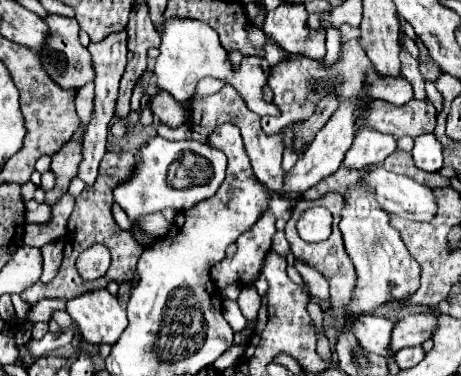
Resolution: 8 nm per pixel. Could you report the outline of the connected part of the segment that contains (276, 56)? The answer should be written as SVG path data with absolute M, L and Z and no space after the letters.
M266 44L264 48L266 48L266 60L270 66L276 66L286 56L284 48L280 48L278 44Z

